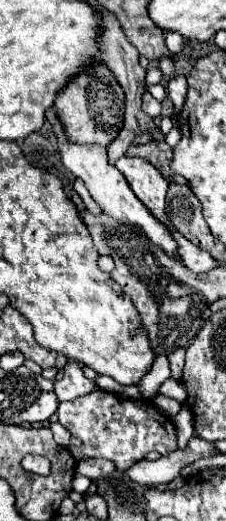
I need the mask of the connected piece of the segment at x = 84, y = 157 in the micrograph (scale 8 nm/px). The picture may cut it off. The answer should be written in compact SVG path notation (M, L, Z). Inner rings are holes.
M49 107L45 113L47 121L53 125L53 131L57 135L57 143L59 143L59 151L61 151L61 161L65 165L65 169L69 169L75 177L83 179L85 187L89 189L91 197L97 201L97 205L111 217L115 217L117 221L127 221L131 225L139 225L143 229L143 233L155 243L161 245L161 249L165 249L165 253L169 253L171 257L177 257L177 245L171 237L169 231L165 231L165 225L161 225L157 219L153 219L153 215L145 209L145 205L141 205L141 201L135 197L135 193L131 191L127 179L123 177L123 173L109 163L107 159L107 149L101 145L79 145L79 143L71 143L67 141L67 135L63 131L61 121L57 119L57 111L55 107Z

